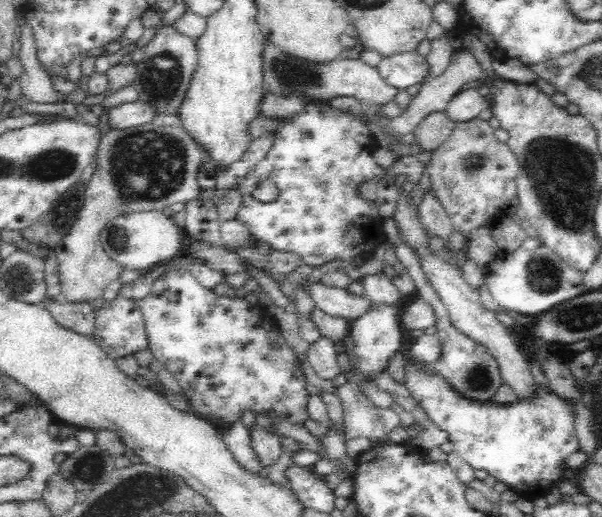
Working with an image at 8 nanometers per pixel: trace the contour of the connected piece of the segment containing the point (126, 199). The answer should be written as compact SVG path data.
M153 122L127 129L113 129L102 135L98 150L92 164L94 164L91 179L86 183L83 197L83 207L79 210L78 221L75 221L71 232L64 238L64 242L54 249L58 262L61 292L63 301L80 303L91 302L102 297L103 291L109 283L117 279L121 269L103 250L100 234L109 221L114 217L148 211L164 211L174 203L187 203L199 197L200 186L197 184L197 171L201 163L209 157L195 140L181 128L181 125L157 126Z

